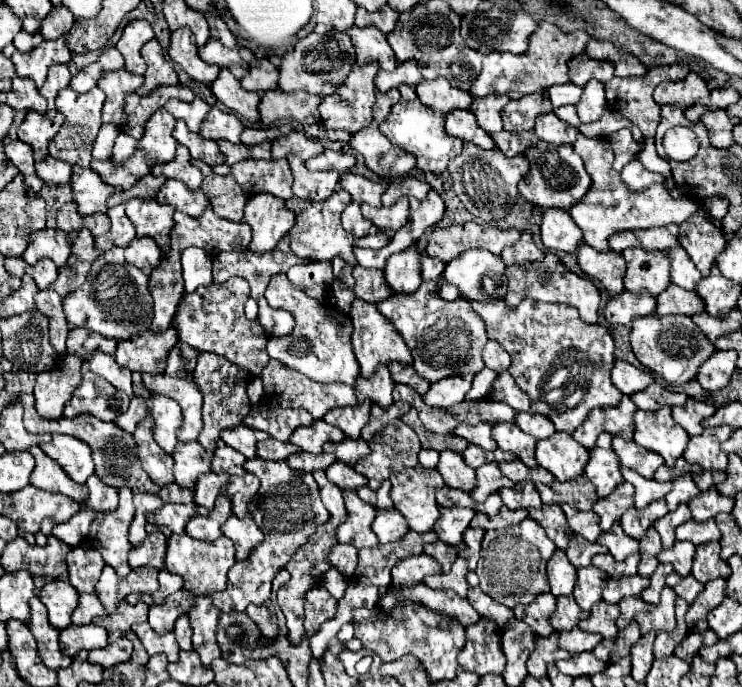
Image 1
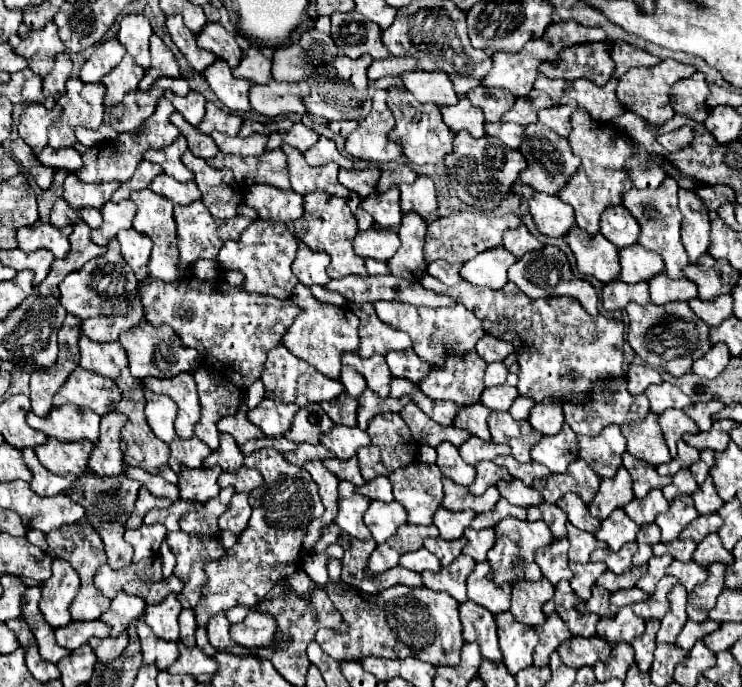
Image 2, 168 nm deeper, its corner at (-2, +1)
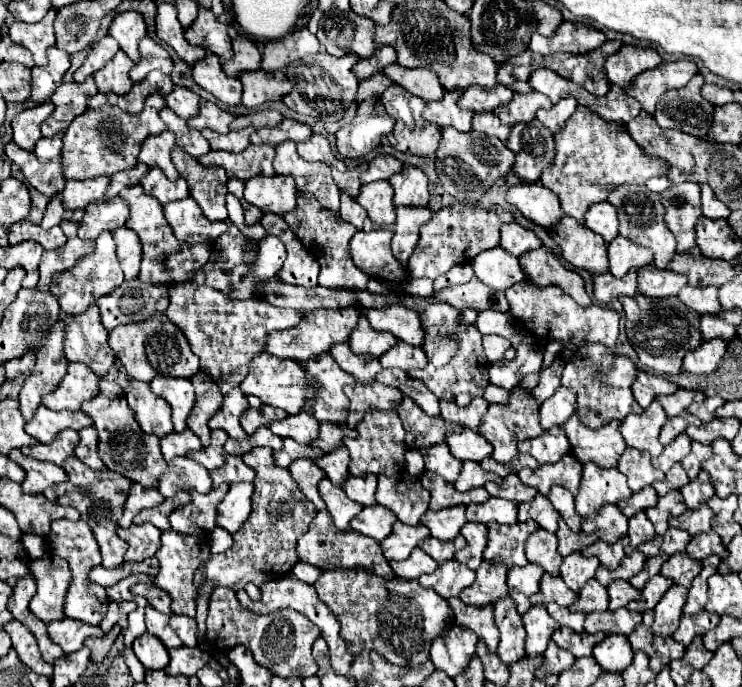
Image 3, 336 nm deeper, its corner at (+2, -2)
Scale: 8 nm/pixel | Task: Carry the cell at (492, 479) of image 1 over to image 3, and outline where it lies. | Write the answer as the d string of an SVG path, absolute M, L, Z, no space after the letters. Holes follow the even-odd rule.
M464 462L464 468L462 468L462 474L460 474L460 480L456 480L456 490L460 492L468 492L476 486L484 486L488 480L494 480L498 482L500 478L494 474L494 472L486 472L478 462Z

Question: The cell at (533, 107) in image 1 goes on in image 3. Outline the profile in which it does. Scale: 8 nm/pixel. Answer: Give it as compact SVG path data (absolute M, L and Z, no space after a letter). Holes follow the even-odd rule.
M528 92L528 94L514 94L514 98L500 108L496 114L500 118L502 124L506 126L516 126L516 124L524 124L536 118L536 112L540 108L550 108L550 100L548 96L540 94L540 92Z

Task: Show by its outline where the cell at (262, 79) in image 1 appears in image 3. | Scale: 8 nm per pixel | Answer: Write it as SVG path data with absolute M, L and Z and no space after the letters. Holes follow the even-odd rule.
M238 36L232 42L232 46L234 46L234 58L222 62L226 76L238 78L242 72L252 72L252 70L260 68L262 56L260 56L256 44L248 36Z

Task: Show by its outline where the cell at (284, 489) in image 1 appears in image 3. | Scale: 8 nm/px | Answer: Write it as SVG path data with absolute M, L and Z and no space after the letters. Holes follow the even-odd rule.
M252 448L242 456L244 464L256 472L254 478L254 494L252 494L252 514L244 522L244 526L234 534L234 546L222 554L212 554L202 566L204 582L198 588L196 600L196 622L198 622L198 638L206 634L206 612L210 606L210 596L218 586L232 588L234 592L244 590L248 582L262 586L270 580L284 578L292 572L298 562L296 556L296 540L308 530L310 522L316 516L316 506L300 492L296 480L290 476L286 468L278 468L272 460L270 448Z

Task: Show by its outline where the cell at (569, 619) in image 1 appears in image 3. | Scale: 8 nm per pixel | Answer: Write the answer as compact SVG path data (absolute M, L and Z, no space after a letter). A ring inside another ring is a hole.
M544 574L544 580L540 582L540 592L532 596L532 604L548 604L548 602L558 602L560 606L570 606L578 600L578 594L572 592L562 578L558 576L548 576Z

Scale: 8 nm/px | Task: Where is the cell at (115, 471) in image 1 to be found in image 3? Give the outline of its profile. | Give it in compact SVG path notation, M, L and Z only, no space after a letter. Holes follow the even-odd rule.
M40 406L36 410L36 416L26 424L26 432L34 436L38 442L52 442L62 430L82 430L92 424L92 418L84 412L54 412L46 406Z

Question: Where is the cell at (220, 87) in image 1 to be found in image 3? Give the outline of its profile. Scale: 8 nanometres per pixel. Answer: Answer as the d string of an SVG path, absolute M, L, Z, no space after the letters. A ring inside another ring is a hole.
M208 54L204 60L192 66L192 78L206 92L214 94L226 106L242 104L242 82L238 78L228 78L222 70L220 58Z

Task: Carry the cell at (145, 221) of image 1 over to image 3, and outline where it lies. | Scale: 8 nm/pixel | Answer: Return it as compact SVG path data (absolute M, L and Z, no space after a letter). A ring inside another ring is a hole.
M140 186L136 188L124 188L124 192L120 192L120 196L128 202L130 206L130 218L128 218L128 228L134 230L142 242L142 266L140 266L140 280L150 282L150 284L176 284L176 282L188 282L190 276L194 272L198 272L198 268L202 268L208 260L204 256L206 246L186 246L180 240L176 240L168 220L164 220L164 210L162 204L144 194L144 190ZM196 248L200 248L196 252ZM198 256L198 258L196 258Z

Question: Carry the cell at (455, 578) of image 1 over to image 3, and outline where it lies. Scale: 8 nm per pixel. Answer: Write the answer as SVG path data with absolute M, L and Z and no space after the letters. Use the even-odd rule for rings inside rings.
M456 560L444 562L436 568L436 572L424 574L418 578L422 588L432 588L446 600L452 596L458 596L474 580L476 580L474 572Z

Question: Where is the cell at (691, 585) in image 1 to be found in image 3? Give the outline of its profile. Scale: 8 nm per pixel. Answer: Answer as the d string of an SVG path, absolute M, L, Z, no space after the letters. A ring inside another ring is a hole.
M680 554L680 556L670 556L664 562L660 574L666 578L672 578L674 584L690 588L692 580L696 578L698 572L700 572L700 562L692 560L688 554Z

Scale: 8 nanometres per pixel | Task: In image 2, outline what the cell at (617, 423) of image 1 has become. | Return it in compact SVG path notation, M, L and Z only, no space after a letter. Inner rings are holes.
M620 377L620 381L604 381L604 385L592 385L592 401L588 405L568 405L564 403L564 415L566 423L576 435L598 435L604 427L616 423L628 423L628 421L642 421L650 413L648 397L646 395L632 395L626 387L626 377Z

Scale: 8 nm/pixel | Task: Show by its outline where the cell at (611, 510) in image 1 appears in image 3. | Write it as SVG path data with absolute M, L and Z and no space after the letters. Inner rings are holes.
M594 464L582 466L582 484L576 496L576 510L582 518L596 518L602 506L618 504L618 500L632 496L626 484L626 476L618 468L602 470Z

